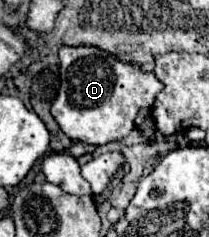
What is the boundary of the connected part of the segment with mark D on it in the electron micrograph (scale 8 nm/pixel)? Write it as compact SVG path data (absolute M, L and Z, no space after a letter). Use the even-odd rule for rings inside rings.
M61 48L61 88L57 94L57 100L51 106L51 114L65 136L71 140L79 140L83 144L107 144L113 140L125 138L133 130L135 116L141 108L151 108L155 94L161 90L161 82L153 74L145 74L139 70L139 66L121 64L119 60L113 60L107 52L101 52L99 48Z

